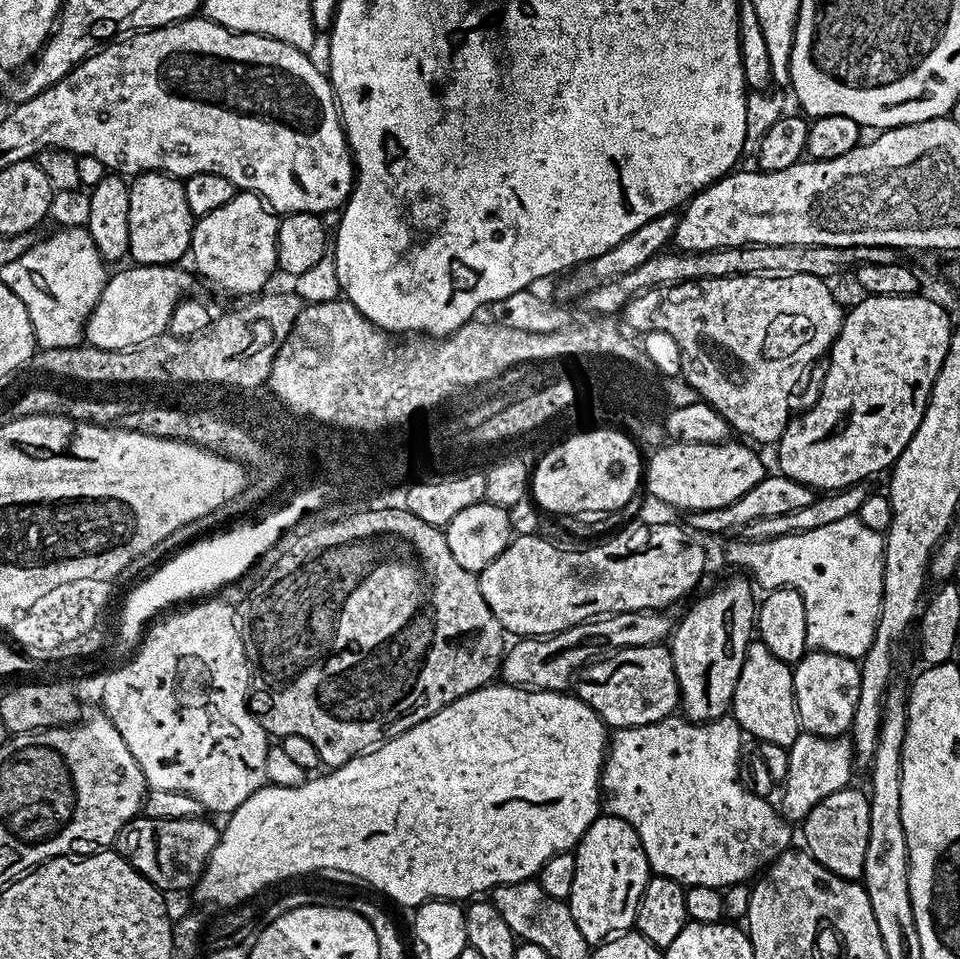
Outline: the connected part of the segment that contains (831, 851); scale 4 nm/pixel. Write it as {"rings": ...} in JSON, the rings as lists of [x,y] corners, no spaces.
{"rings":[[[849,786],[822,798],[802,821],[803,847],[826,870],[838,874],[844,880],[859,881],[864,874],[866,842],[870,838],[870,806],[867,795],[856,786]]]}

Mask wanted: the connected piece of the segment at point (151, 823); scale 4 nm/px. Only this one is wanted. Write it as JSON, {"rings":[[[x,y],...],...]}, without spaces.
{"rings":[[[191,816],[169,820],[130,820],[118,837],[118,851],[131,868],[138,870],[138,874],[165,893],[191,889],[204,873],[210,854],[220,841],[220,828],[204,819],[208,818]]]}

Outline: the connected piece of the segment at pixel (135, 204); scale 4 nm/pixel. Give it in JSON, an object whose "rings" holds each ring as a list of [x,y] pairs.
{"rings":[[[142,172],[131,181],[130,242],[128,256],[136,264],[176,264],[189,255],[194,217],[186,202],[186,190],[167,172]]]}

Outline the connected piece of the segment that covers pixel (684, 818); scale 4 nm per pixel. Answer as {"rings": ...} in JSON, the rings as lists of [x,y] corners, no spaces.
{"rings":[[[673,714],[666,717],[665,720],[659,720],[653,724],[633,728],[617,728],[611,733],[608,751],[604,758],[604,771],[600,774],[602,804],[607,815],[622,818],[627,824],[634,826],[644,847],[649,869],[655,875],[677,880],[685,886],[710,886],[723,890],[729,888],[731,884],[745,883],[749,879],[747,876],[755,877],[761,870],[767,869],[768,865],[778,859],[782,853],[793,847],[792,832],[788,829],[791,828],[789,821],[785,820],[773,805],[772,809],[765,797],[755,796],[750,790],[746,790],[740,780],[740,757],[742,755],[740,739],[742,739],[740,723],[731,714],[719,716],[717,720],[708,720],[705,724],[697,724],[683,715]]]}

